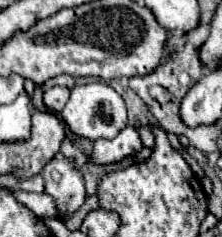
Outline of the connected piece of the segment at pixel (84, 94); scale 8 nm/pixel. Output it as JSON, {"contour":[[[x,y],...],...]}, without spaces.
{"contour":[[[87,83],[87,85],[77,85],[71,89],[71,97],[61,111],[61,119],[79,137],[87,137],[91,141],[101,137],[113,139],[127,125],[127,111],[125,111],[125,103],[121,95],[115,89],[103,83]]]}

